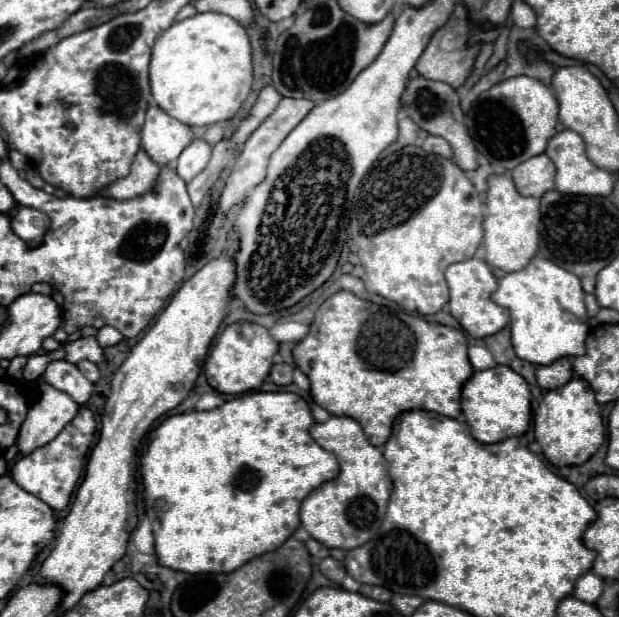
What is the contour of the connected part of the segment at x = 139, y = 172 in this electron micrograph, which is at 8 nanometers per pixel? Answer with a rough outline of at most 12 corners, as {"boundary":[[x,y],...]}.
{"boundary":[[140,149],[128,177],[100,195],[132,199],[152,189],[160,167]]}

